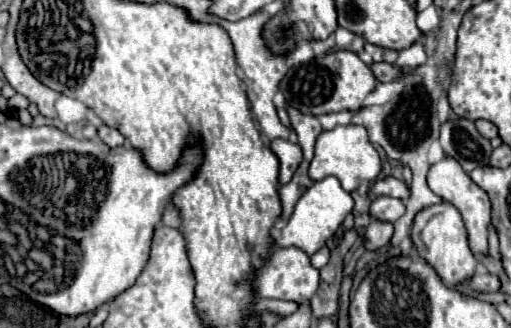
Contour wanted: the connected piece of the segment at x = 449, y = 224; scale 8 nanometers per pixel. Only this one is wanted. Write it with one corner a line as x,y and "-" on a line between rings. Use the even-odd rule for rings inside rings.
441,202
441,204
427,206
427,208
419,210
413,220
411,240
413,240
413,246
417,248
419,256
425,258
435,268
435,272
441,276
445,286
451,288
451,286
465,282
467,278
473,276
477,258
469,250
463,218
461,218
459,210
455,210
455,206
451,206
449,202

